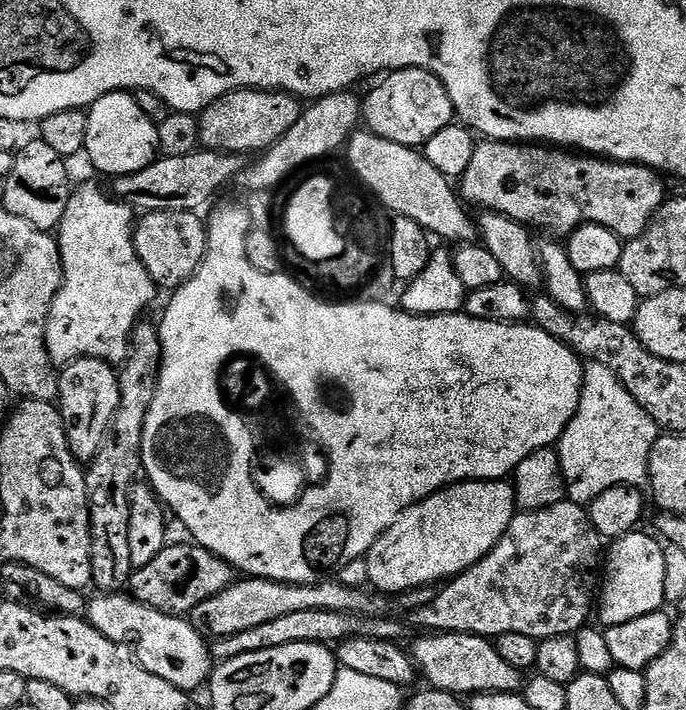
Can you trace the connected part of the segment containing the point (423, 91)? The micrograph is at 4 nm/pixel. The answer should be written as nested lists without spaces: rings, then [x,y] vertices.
[[[397,68],[381,80],[384,81],[362,100],[363,123],[375,136],[419,149],[431,136],[438,134],[438,130],[453,123],[456,108],[446,86],[435,73],[426,68]]]

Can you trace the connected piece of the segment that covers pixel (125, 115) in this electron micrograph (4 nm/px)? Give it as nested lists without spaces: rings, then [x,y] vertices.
[[[131,91],[107,92],[102,98],[98,98],[87,109],[88,121],[86,122],[86,142],[84,152],[88,160],[107,178],[129,176],[138,170],[146,170],[158,159],[160,152],[158,124],[147,116],[146,111],[136,101]]]

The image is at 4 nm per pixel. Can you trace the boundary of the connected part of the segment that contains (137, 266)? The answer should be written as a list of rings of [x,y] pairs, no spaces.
[[[84,184],[81,188],[79,185],[70,202],[66,202],[66,214],[62,214],[58,239],[64,277],[46,322],[46,346],[52,363],[57,366],[71,364],[83,356],[93,356],[113,366],[123,365],[132,342],[132,331],[141,323],[143,316],[140,315],[151,309],[158,295],[158,286],[150,278],[134,244],[133,205],[113,198],[105,189],[104,192],[96,184]]]

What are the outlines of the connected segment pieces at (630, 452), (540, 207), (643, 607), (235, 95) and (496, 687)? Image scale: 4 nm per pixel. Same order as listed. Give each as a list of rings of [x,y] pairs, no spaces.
[[[597,360],[587,361],[583,372],[579,406],[556,444],[567,499],[586,506],[598,494],[602,494],[603,490],[608,490],[615,485],[643,485],[648,476],[649,454],[652,453],[653,444],[659,435],[660,429],[656,423],[634,400],[633,395],[622,386],[621,380],[614,372]]]
[[[484,138],[477,143],[458,188],[469,205],[484,204],[480,206],[537,224],[560,238],[580,224],[604,224],[627,242],[647,230],[652,215],[664,203],[666,193],[660,180],[661,173],[644,164],[577,154],[540,142]]]
[[[633,530],[627,532],[625,536],[619,536],[618,539],[611,541],[607,549],[606,559],[602,564],[602,587],[598,592],[598,616],[600,612],[601,620],[599,623],[604,628],[618,626],[642,614],[659,612],[665,607],[665,545],[655,535],[647,536],[640,531]]]
[[[238,88],[235,92],[219,96],[210,107],[199,113],[199,143],[208,150],[254,154],[280,141],[282,134],[298,122],[301,111],[301,101],[290,92]]]
[[[433,632],[420,634],[420,637],[410,647],[410,655],[421,677],[425,676],[427,683],[438,690],[455,692],[457,694],[475,694],[477,692],[514,692],[519,693],[522,688],[522,673],[510,662],[498,654],[495,643],[489,637],[476,636],[473,632]]]

